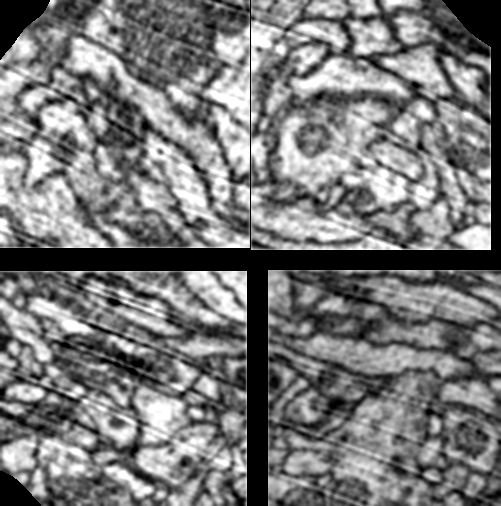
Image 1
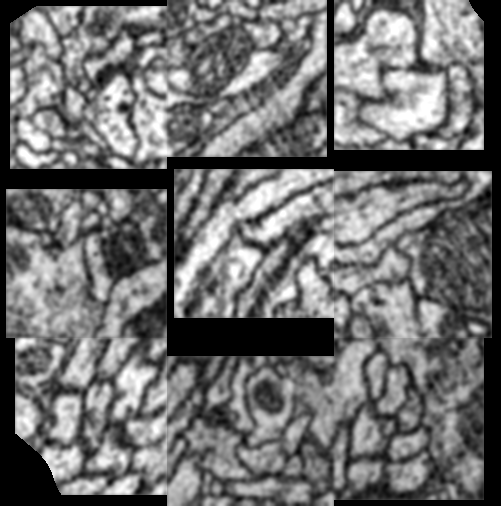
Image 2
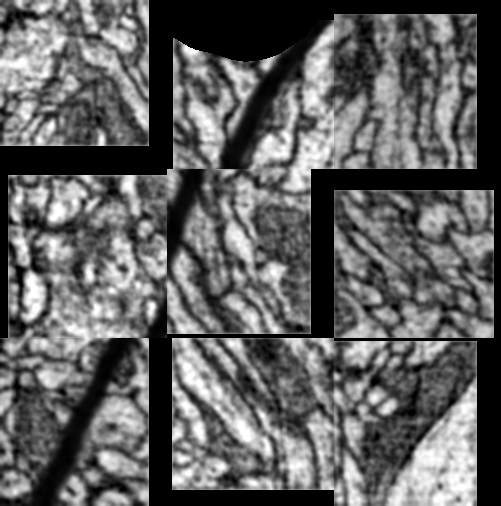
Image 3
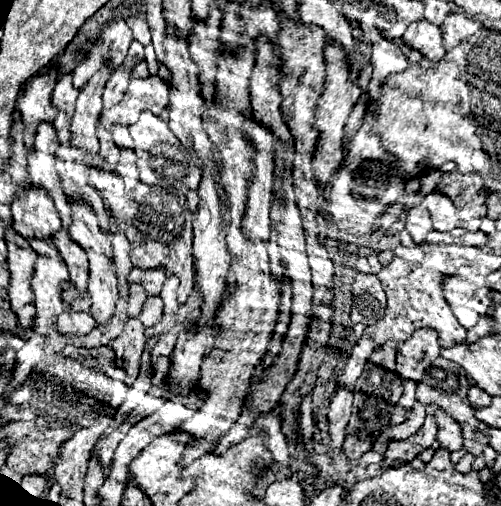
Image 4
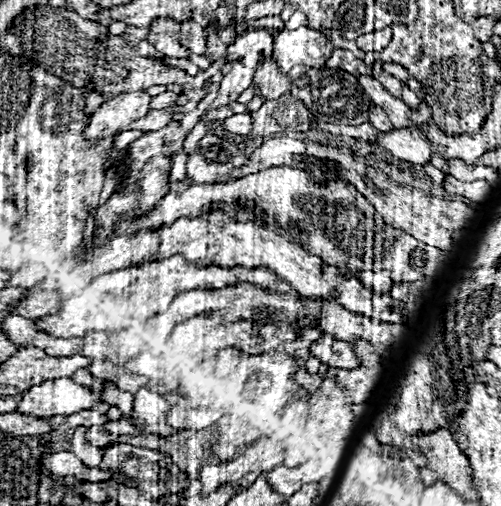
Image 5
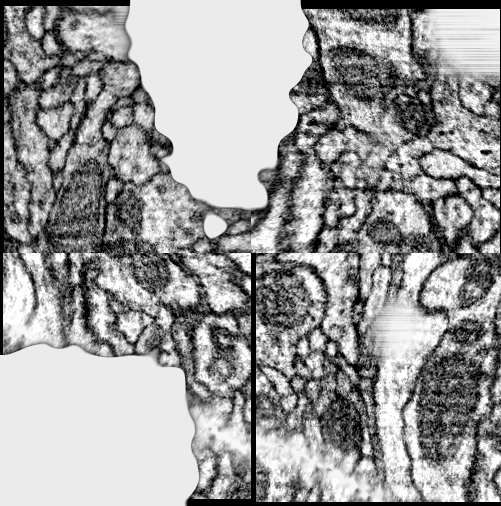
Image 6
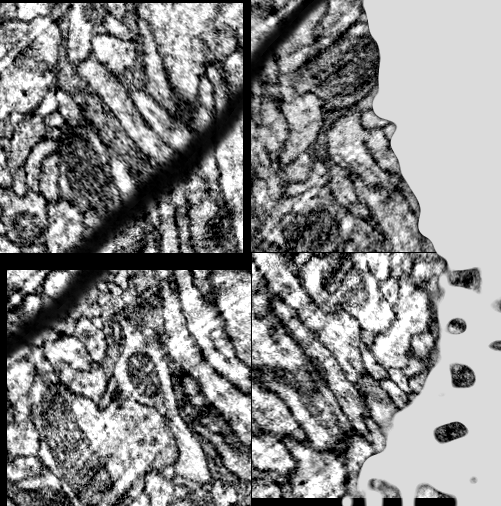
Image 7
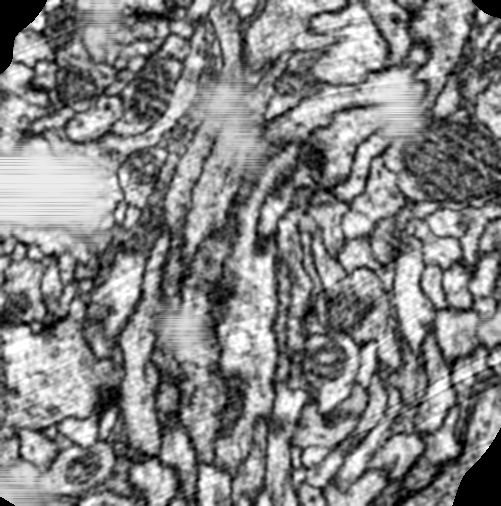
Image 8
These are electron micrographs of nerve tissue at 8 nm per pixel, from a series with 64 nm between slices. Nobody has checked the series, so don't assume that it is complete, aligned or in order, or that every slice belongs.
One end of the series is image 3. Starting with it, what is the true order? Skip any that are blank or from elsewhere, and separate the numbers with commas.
3, 7, 4, 8, 2, 1, 5, 6

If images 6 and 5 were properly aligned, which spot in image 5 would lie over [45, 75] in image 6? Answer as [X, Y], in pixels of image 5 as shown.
[216, 28]

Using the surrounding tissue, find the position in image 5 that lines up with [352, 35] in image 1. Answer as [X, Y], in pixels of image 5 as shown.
[277, 486]

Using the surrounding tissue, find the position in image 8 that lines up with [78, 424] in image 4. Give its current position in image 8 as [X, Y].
[448, 124]

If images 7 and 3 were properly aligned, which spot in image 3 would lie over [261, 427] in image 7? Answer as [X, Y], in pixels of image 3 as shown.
[260, 426]

